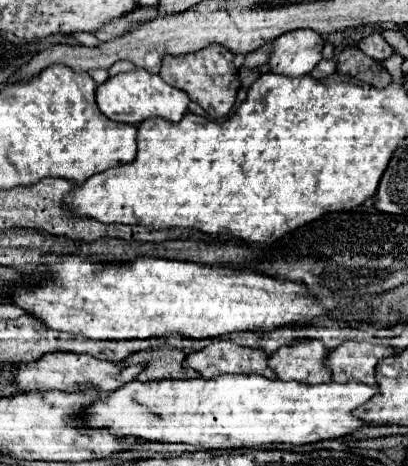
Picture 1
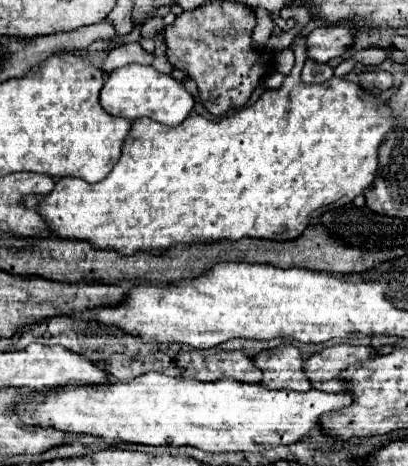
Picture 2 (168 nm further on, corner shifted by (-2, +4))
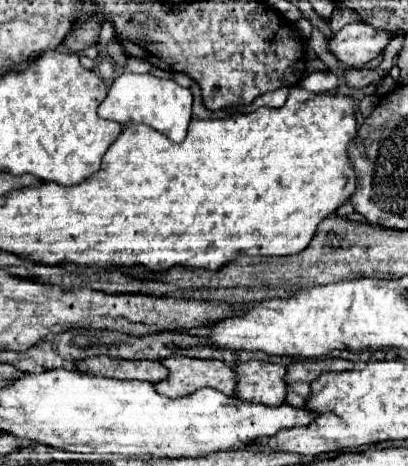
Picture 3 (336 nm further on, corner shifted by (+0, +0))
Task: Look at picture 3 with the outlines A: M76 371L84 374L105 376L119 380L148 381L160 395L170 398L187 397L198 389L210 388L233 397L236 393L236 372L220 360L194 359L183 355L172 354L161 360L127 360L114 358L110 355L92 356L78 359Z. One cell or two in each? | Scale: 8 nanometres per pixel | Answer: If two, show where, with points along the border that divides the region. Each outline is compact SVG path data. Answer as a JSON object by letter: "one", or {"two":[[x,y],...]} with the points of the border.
{"A":{"two":[[160,360],[160,363],[168,372],[165,377],[154,384]]}}

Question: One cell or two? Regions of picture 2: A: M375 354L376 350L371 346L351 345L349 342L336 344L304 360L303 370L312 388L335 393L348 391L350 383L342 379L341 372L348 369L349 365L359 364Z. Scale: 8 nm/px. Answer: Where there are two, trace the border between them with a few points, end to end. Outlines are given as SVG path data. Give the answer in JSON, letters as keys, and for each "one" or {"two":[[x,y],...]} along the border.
{"A":"one"}

